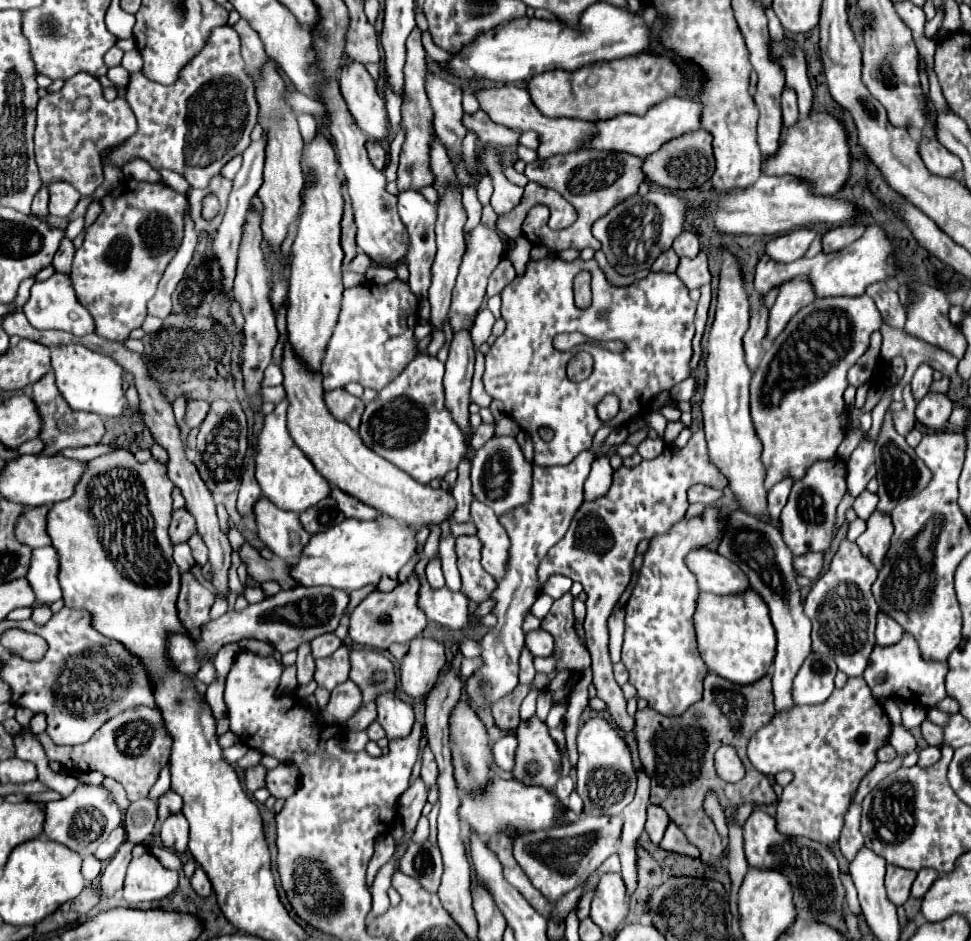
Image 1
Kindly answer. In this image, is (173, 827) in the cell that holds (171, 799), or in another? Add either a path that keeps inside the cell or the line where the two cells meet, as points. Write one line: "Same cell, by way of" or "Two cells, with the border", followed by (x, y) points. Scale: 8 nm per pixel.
Two cells, with the border (159, 822), (164, 822), (164, 820), (167, 820), (171, 817), (175, 817), (175, 815), (182, 813)

